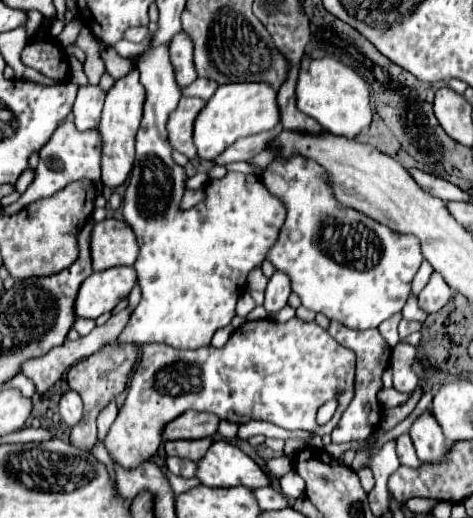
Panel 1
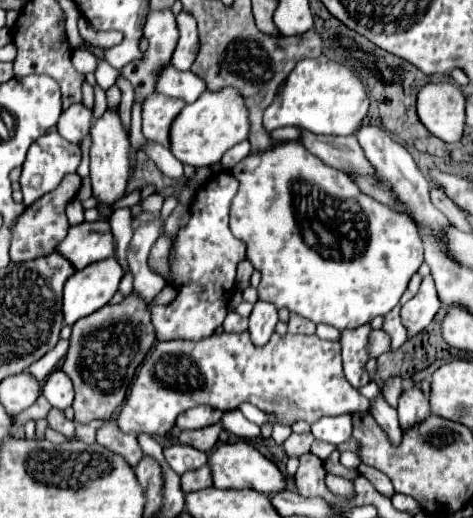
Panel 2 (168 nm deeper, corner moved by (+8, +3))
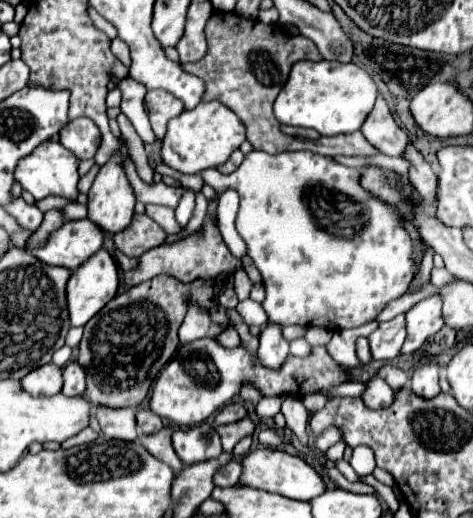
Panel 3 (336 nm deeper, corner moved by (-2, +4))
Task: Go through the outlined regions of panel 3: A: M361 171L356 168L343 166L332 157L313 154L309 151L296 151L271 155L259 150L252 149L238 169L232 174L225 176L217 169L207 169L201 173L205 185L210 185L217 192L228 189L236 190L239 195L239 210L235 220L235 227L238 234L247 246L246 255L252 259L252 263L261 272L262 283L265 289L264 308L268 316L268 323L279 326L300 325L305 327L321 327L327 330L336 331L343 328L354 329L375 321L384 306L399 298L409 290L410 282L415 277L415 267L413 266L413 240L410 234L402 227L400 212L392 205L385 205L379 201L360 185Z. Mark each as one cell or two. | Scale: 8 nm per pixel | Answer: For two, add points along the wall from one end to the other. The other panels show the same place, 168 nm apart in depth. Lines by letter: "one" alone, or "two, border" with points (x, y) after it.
A: one

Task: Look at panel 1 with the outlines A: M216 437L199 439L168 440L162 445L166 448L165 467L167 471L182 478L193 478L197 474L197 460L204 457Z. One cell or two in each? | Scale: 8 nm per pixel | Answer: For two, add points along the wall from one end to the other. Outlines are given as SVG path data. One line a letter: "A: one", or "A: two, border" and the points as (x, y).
A: two, border (166, 456), (176, 455), (196, 461)

